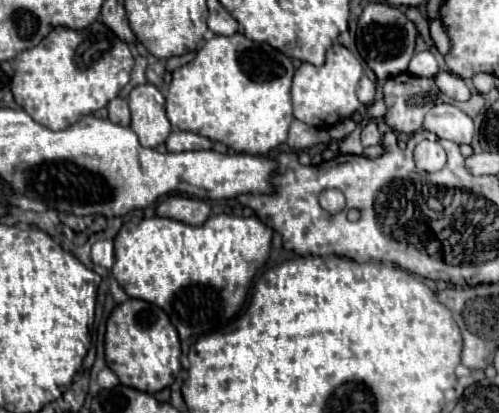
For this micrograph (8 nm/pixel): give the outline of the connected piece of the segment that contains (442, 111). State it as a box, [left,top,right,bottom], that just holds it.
[424,105,474,145]

